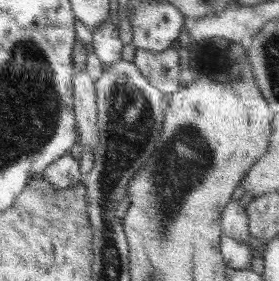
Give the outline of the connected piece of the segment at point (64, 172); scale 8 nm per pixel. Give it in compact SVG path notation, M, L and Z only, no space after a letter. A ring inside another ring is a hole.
M68 152L49 164L40 175L47 180L53 188L70 189L82 187L85 176L80 172L80 162L75 160Z

